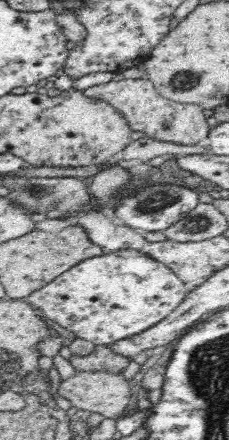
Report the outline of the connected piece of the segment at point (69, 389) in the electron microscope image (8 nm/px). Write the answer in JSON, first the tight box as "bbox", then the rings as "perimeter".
{"bbox":[59,371,132,419],"perimeter":[[[79,371],[75,377],[61,382],[59,393],[70,400],[72,406],[77,406],[79,409],[91,413],[101,414],[104,418],[117,419],[131,407],[132,390],[130,390],[128,381],[124,379],[122,373]]]}

